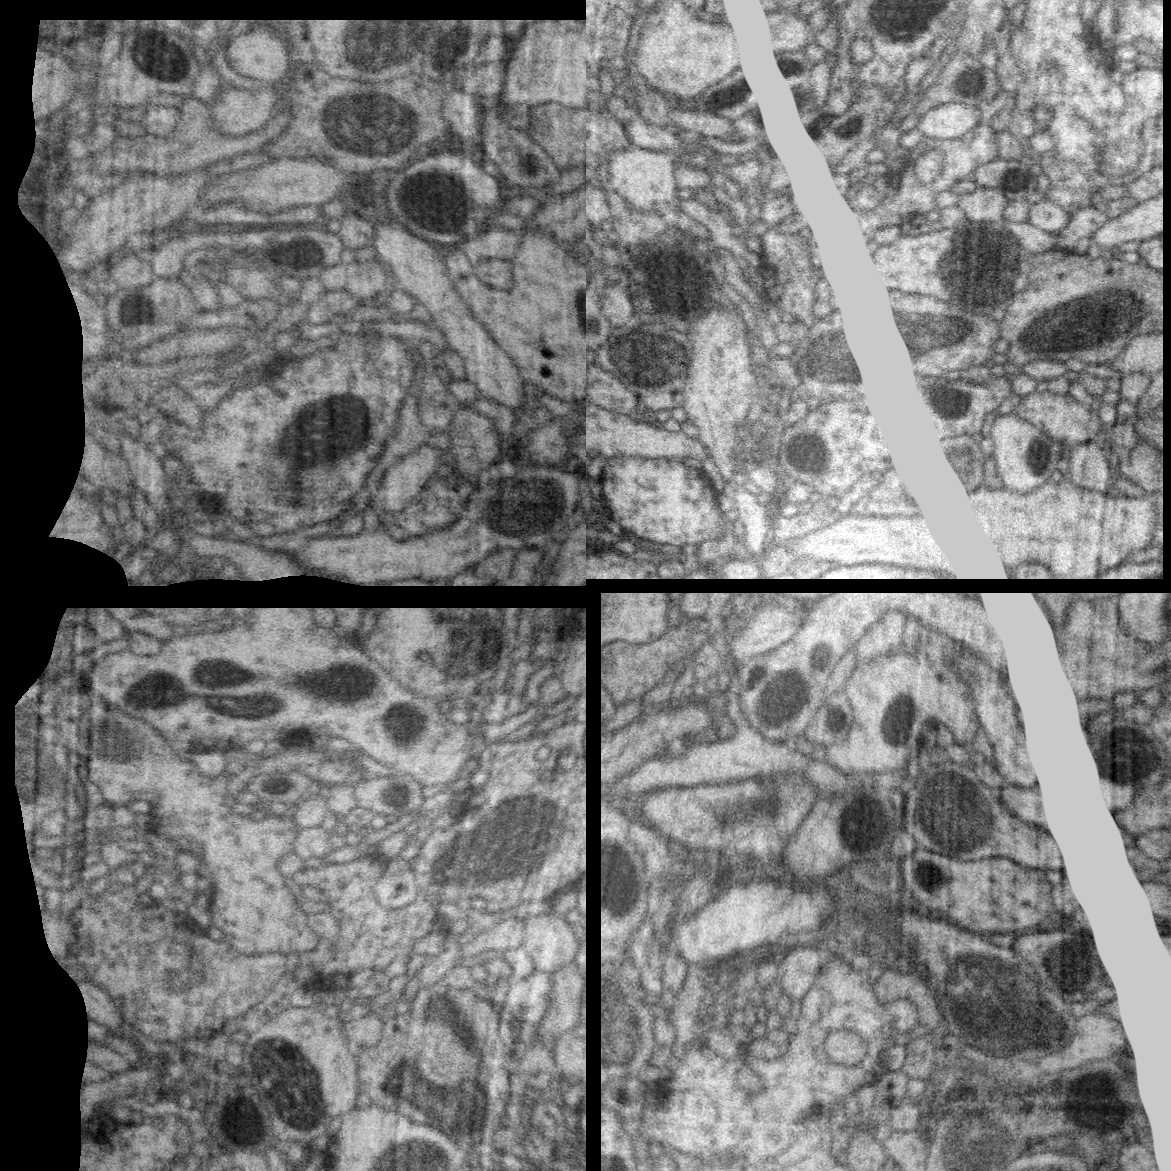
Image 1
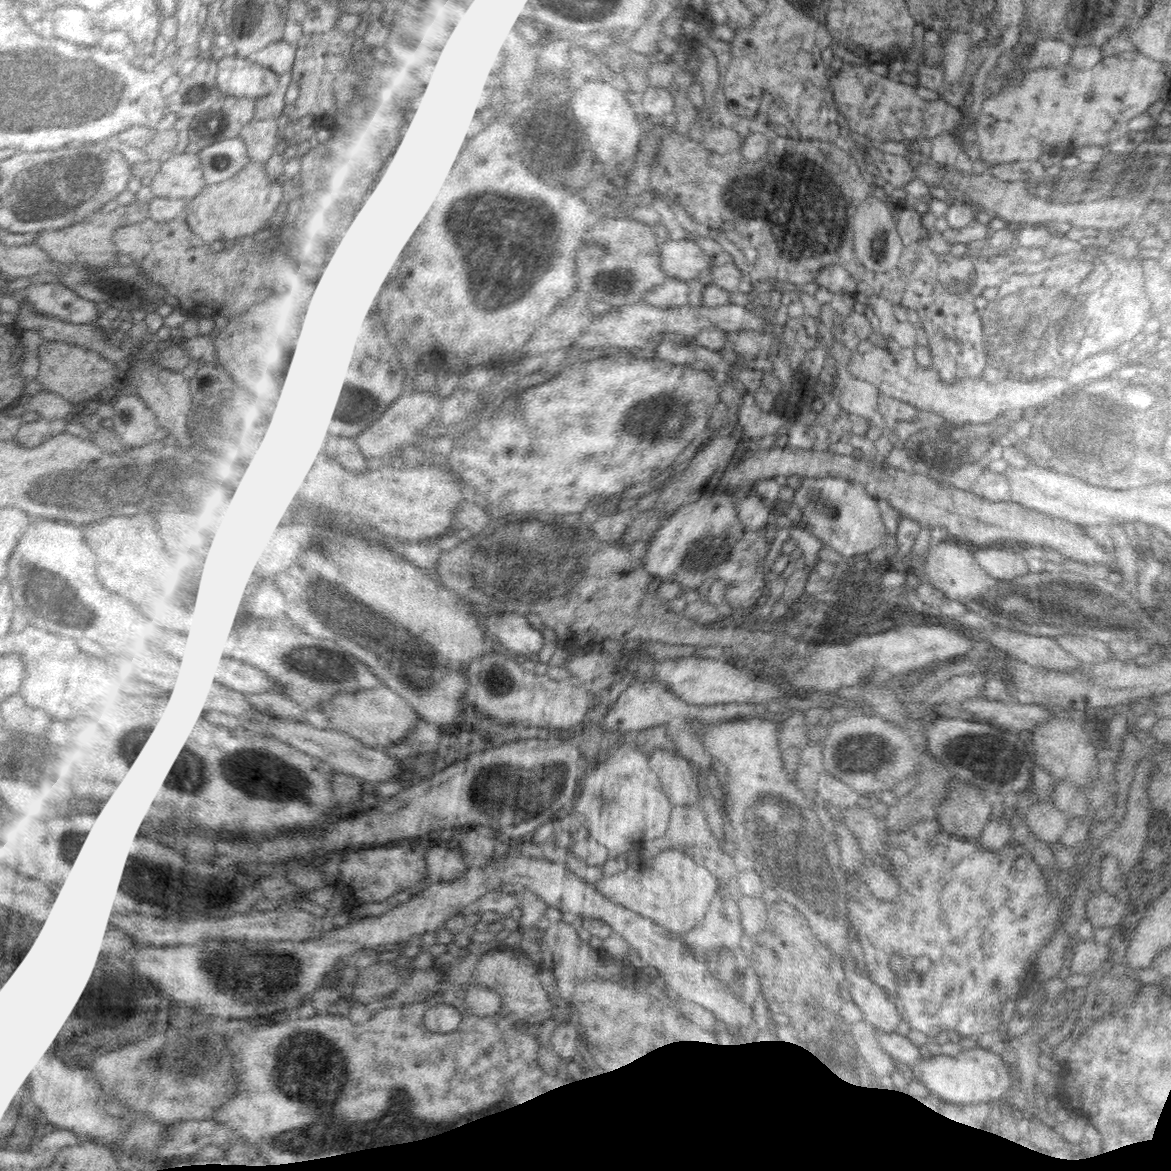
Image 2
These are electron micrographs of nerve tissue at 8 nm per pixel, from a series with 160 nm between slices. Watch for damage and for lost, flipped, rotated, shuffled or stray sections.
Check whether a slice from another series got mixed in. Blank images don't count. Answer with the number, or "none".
none

